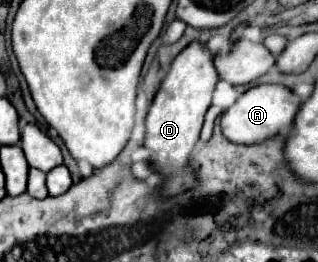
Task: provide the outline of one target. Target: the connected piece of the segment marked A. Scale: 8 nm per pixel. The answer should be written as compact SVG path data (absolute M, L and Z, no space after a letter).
M257 85L245 91L221 117L221 131L231 143L241 145L253 145L269 135L277 135L283 129L289 129L293 123L293 117L301 105L301 99L291 93L283 85Z

